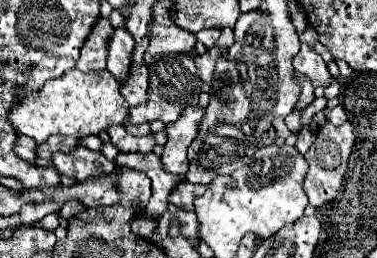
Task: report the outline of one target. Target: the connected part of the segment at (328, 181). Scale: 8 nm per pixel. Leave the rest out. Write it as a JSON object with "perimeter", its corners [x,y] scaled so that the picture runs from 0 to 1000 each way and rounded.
{"perimeter":[[[928,469],[915,473],[902,492],[865,484],[865,492],[844,500],[844,531],[812,593],[812,624],[817,624],[822,655],[817,655],[817,678],[806,694],[806,725],[817,748],[822,795],[859,802],[865,779],[875,779],[881,764],[891,764],[902,748],[902,733],[912,717],[918,663],[923,663],[923,616],[934,601],[939,554],[944,554],[944,523]]]}

